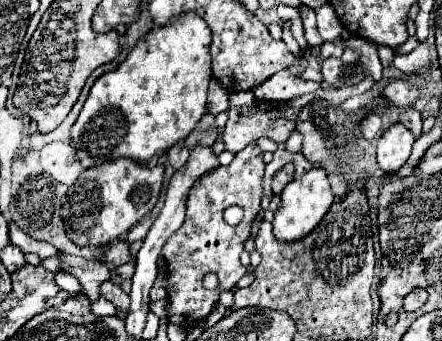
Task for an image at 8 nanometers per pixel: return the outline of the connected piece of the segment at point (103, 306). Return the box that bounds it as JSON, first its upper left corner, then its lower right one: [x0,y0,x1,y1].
[92,296,116,316]

